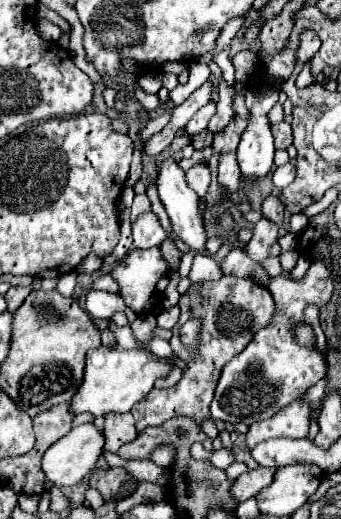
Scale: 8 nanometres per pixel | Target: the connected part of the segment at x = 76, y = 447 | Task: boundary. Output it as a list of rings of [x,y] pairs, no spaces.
[[[93,423],[73,427],[65,437],[61,437],[59,441],[55,441],[49,447],[49,451],[43,457],[41,467],[47,475],[47,479],[55,483],[55,487],[71,487],[95,469],[95,465],[103,453],[103,445],[105,445],[105,435]]]

